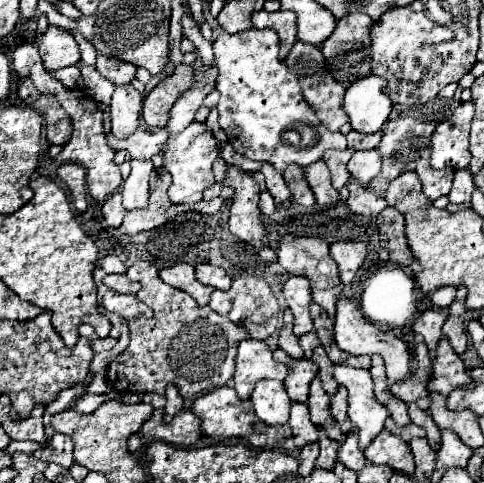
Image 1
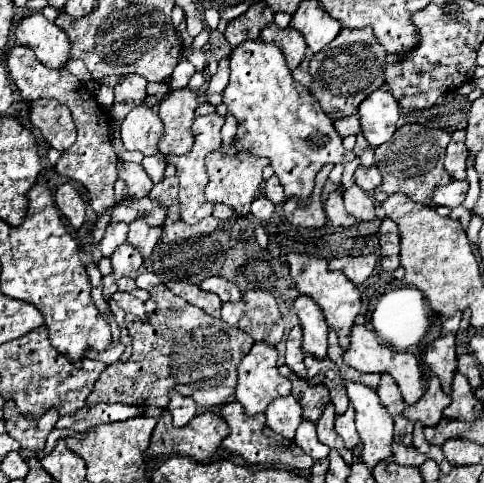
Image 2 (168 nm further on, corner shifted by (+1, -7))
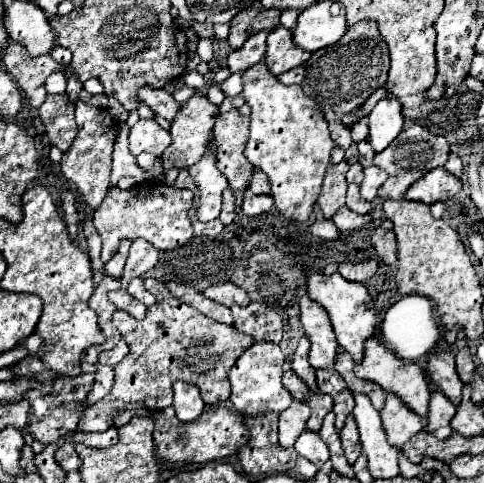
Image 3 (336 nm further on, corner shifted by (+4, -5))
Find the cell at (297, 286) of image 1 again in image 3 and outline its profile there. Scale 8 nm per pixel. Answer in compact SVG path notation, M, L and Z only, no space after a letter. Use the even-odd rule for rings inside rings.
M307 295L299 301L301 311L301 323L305 329L305 335L311 341L309 351L309 363L317 369L333 369L333 361L337 355L337 339L331 327L331 321L327 317L327 311L319 307L315 301L311 301Z

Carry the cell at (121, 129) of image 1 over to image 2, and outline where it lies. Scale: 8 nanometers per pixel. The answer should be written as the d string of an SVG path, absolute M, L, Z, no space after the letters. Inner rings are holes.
M146 105L134 107L120 125L122 143L128 151L142 151L144 155L156 155L158 143L164 135L160 117Z

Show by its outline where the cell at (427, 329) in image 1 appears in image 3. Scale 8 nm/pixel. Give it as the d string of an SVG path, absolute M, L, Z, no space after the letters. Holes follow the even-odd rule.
M453 351L431 353L427 361L427 371L429 371L429 377L437 383L437 387L451 399L451 403L459 405L463 383L455 371Z

